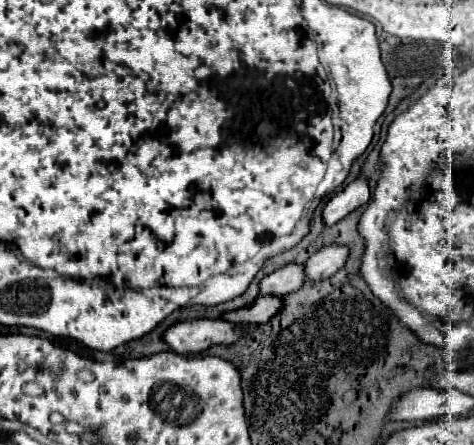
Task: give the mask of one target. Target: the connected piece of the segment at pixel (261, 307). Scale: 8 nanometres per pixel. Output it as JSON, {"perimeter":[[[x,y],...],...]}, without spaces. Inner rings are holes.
{"perimeter":[[[267,294],[267,296],[259,296],[249,306],[243,306],[233,312],[225,312],[223,318],[235,324],[265,324],[269,322],[269,318],[279,314],[279,310],[283,310],[283,298],[275,294]]]}

